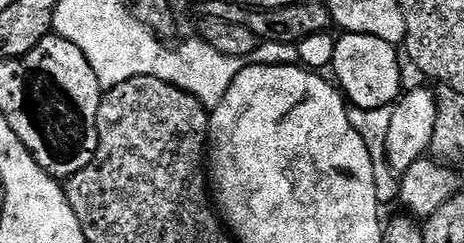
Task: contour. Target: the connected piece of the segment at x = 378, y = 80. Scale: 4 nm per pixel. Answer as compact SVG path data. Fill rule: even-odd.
M346 32L337 39L330 72L336 75L335 83L351 107L378 110L393 107L400 99L400 56L396 52L399 52L397 45L382 42L382 38L370 34Z

